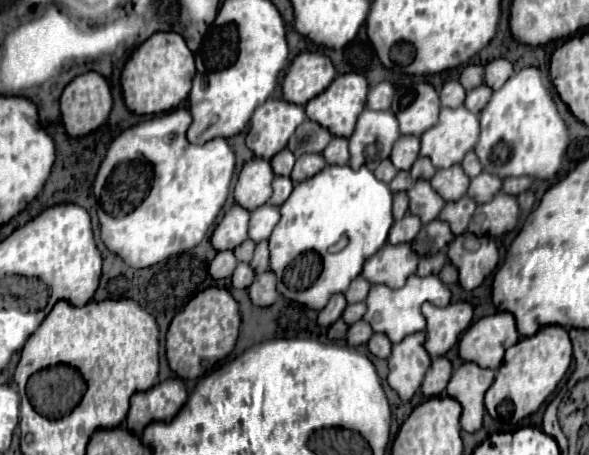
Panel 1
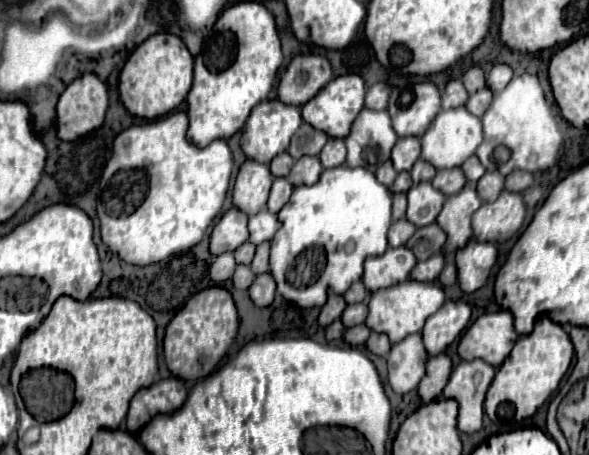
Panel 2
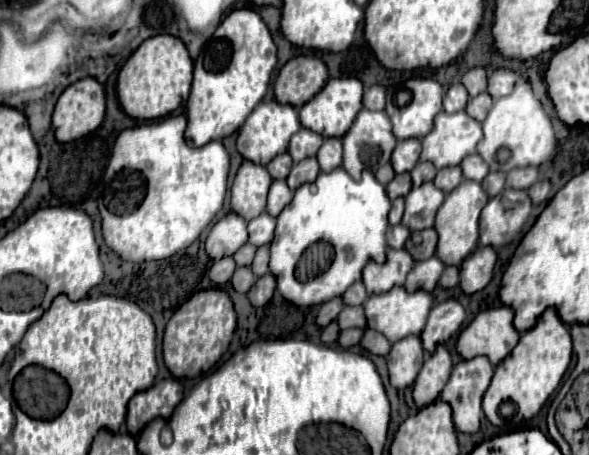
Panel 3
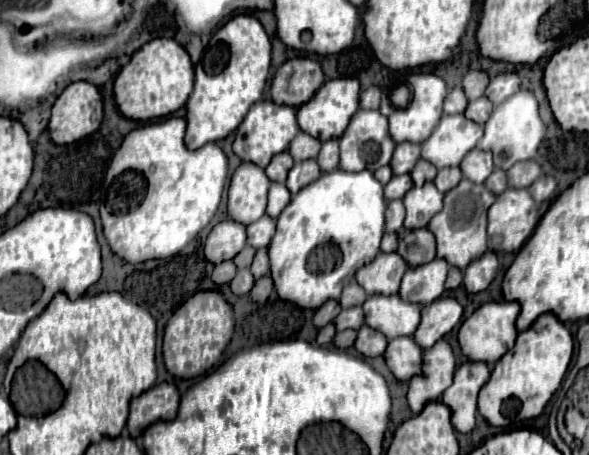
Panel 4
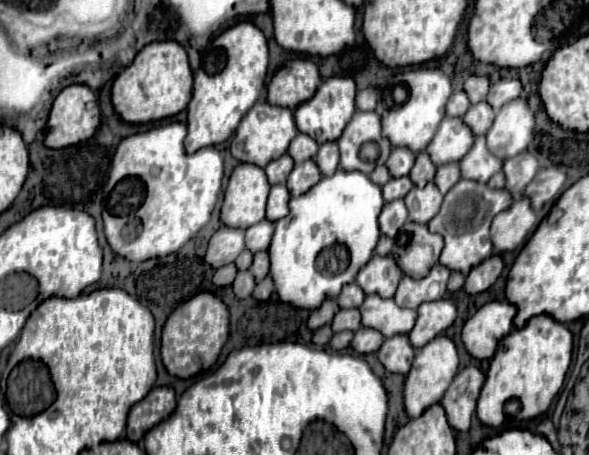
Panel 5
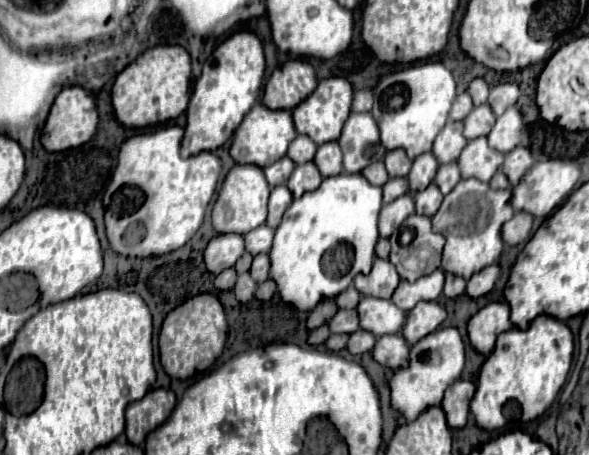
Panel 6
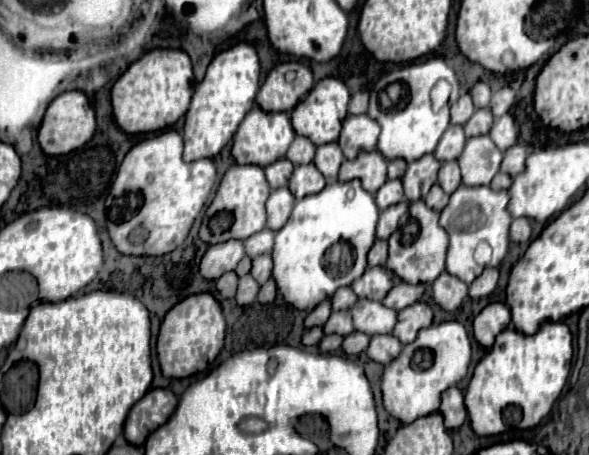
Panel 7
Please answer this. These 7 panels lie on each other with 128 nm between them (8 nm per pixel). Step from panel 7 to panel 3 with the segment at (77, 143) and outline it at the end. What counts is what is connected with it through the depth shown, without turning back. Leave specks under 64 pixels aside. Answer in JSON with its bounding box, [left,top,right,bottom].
[52,78,104,142]

